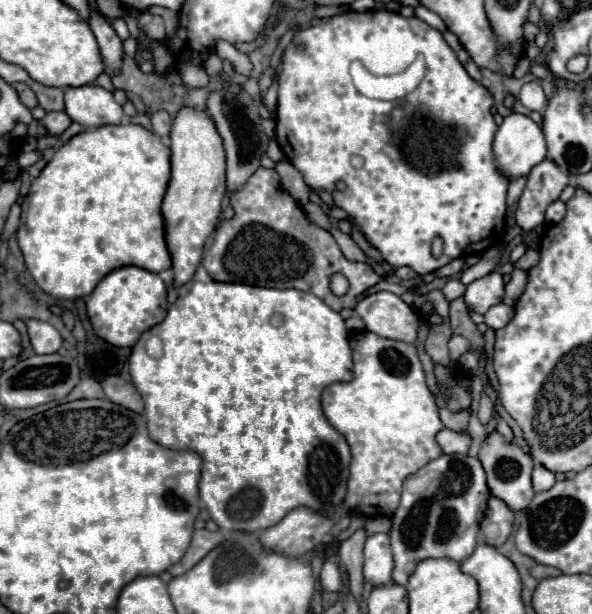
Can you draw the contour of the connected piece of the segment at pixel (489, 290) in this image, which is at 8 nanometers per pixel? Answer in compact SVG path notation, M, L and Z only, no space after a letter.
M490 272L488 276L468 284L466 294L464 294L464 302L470 310L474 310L478 314L486 314L492 306L502 302L502 296L504 296L502 274Z

